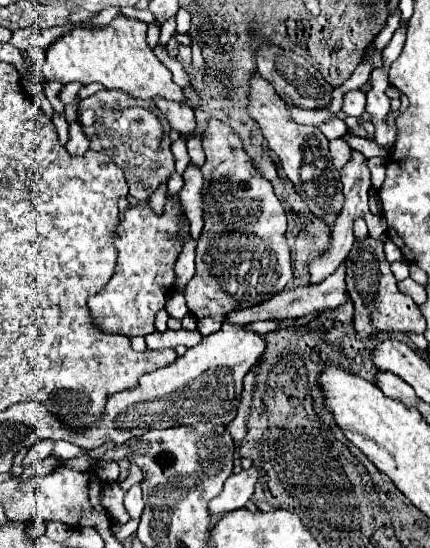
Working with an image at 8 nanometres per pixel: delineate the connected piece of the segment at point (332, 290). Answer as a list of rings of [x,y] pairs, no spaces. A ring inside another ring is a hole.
[[[343,261],[339,265],[339,269],[333,275],[329,275],[323,283],[317,283],[311,287],[301,287],[301,289],[291,289],[291,291],[281,291],[265,303],[259,303],[259,305],[249,307],[249,309],[237,309],[237,311],[227,313],[225,321],[233,323],[233,325],[249,325],[251,321],[259,321],[259,319],[261,321],[263,319],[299,319],[299,317],[305,317],[313,311],[339,307],[345,301],[345,297],[347,297],[347,291],[345,291],[345,261]]]

